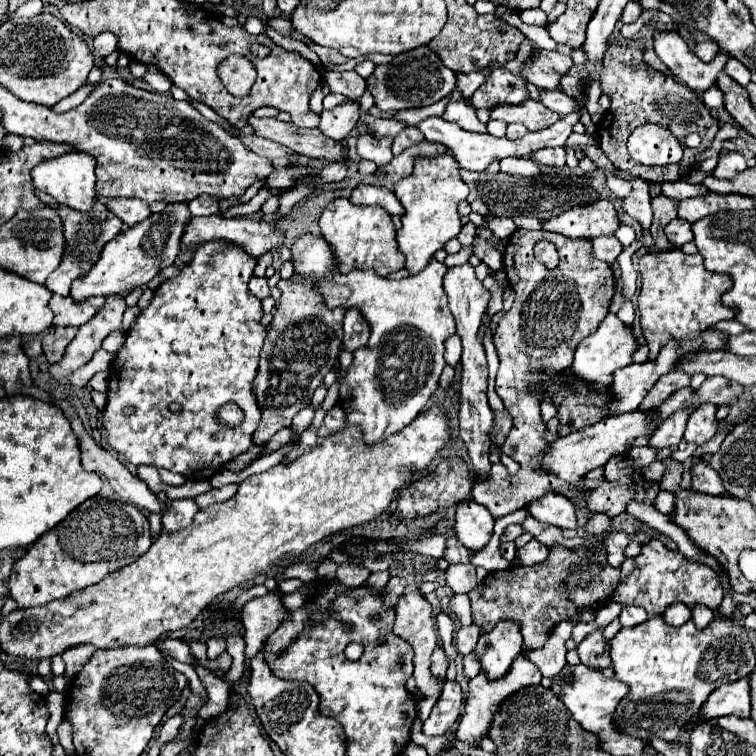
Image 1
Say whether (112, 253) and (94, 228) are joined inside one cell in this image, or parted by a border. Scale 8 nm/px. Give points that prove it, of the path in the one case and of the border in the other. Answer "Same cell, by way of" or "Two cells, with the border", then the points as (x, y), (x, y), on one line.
Two cells, with the border (81, 278), (89, 273), (95, 262), (98, 262), (103, 248), (111, 240), (114, 240), (115, 236), (122, 232), (125, 226)

